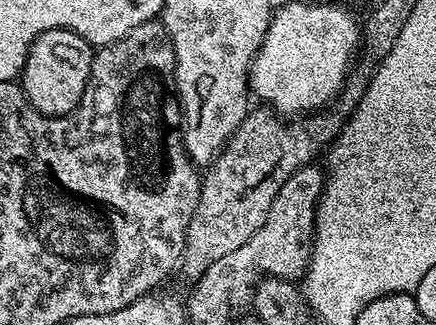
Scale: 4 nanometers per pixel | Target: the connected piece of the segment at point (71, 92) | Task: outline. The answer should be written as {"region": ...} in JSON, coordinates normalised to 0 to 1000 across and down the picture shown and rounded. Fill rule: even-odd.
{"region":[[[128,86],[89,105],[89,117],[80,117],[80,129],[62,166],[57,212],[44,237],[46,265],[62,289],[67,320],[80,326],[80,338],[89,338],[110,357],[151,357],[156,345],[172,338],[172,326],[190,302],[195,268],[204,249],[213,163],[216,151],[188,111],[151,86]]]}

